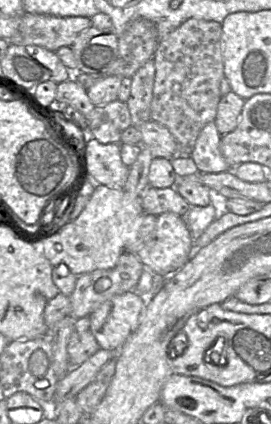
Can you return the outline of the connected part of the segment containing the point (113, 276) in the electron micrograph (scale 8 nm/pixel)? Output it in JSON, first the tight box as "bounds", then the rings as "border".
{"bounds":[69,251,144,319],"border":[[[124,251],[116,264],[111,269],[98,269],[77,277],[75,288],[69,295],[71,311],[69,316],[73,319],[89,316],[100,304],[111,297],[133,291],[144,270],[144,264],[140,261],[136,252]]]}

